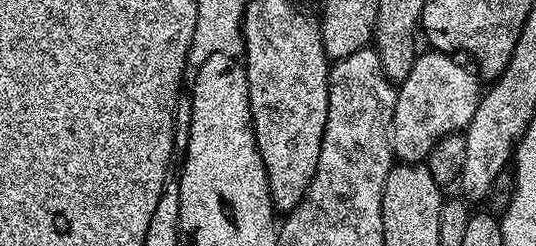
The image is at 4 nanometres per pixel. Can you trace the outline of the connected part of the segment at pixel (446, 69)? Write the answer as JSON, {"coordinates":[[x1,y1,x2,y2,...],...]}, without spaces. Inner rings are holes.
{"coordinates":[[435,50,421,51,414,70,399,81,392,119,392,155,405,164,427,161,430,150,452,132,464,132,482,95,481,81,471,67,463,68,455,55]]}

